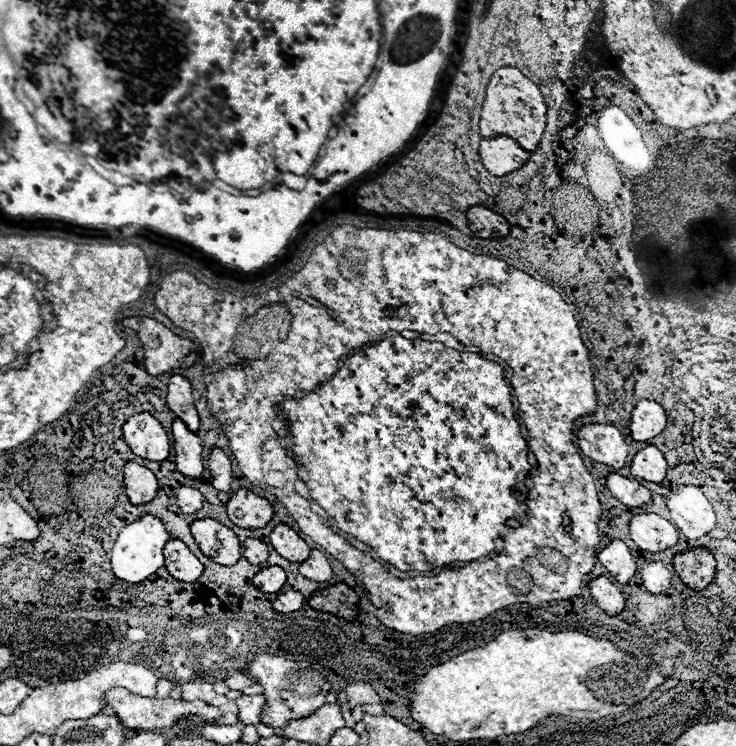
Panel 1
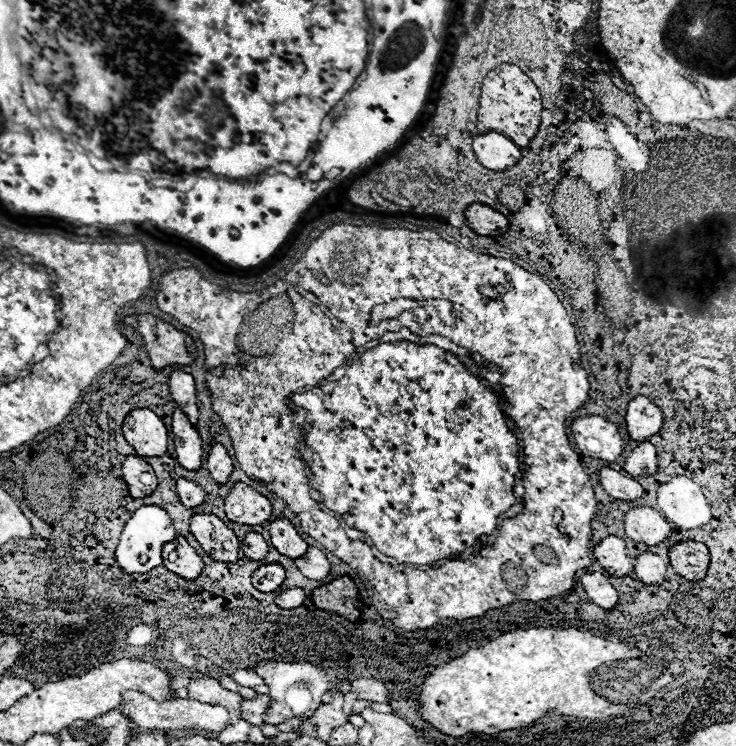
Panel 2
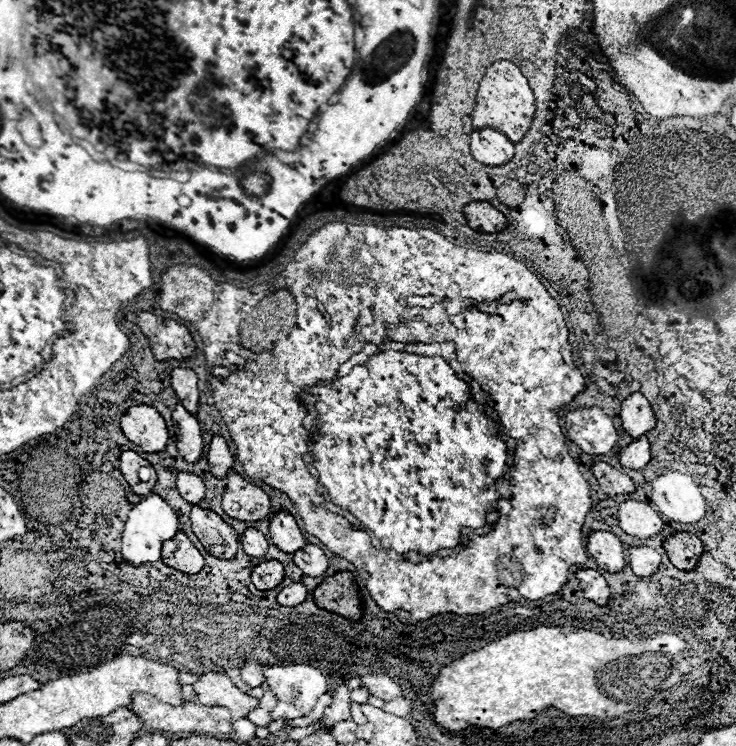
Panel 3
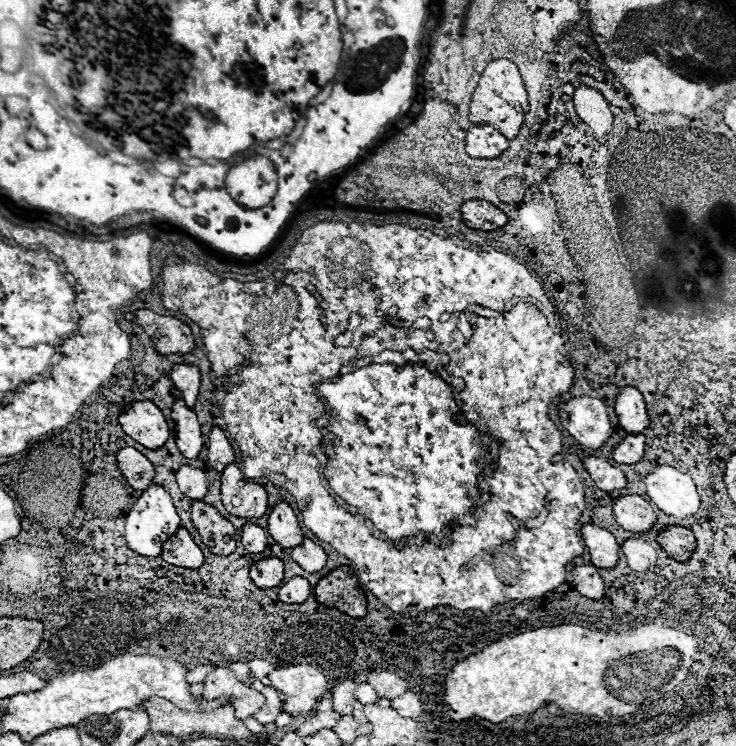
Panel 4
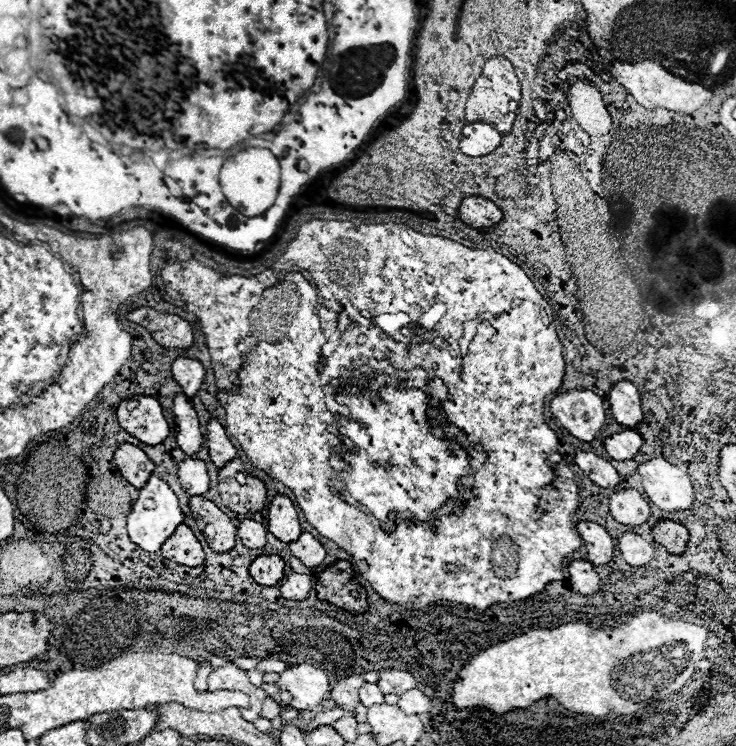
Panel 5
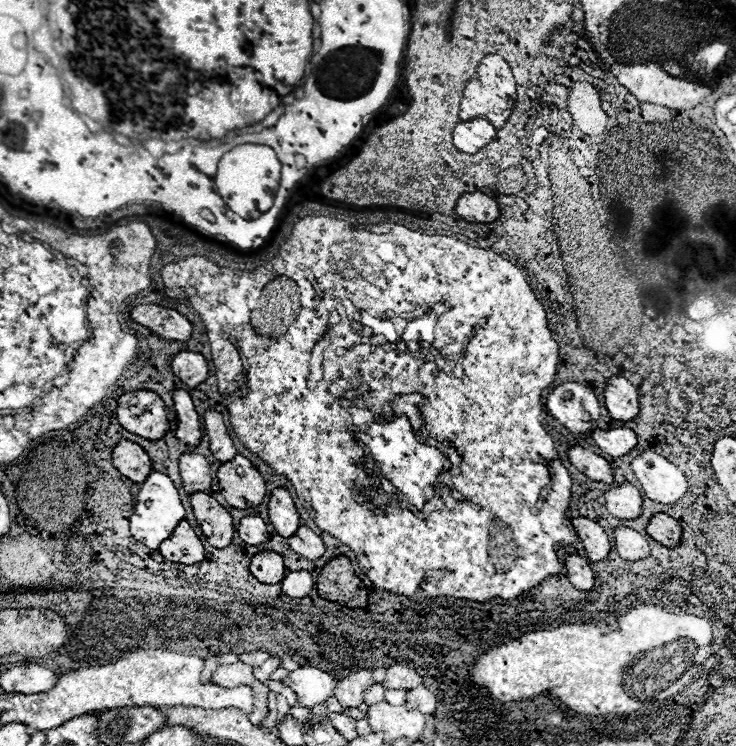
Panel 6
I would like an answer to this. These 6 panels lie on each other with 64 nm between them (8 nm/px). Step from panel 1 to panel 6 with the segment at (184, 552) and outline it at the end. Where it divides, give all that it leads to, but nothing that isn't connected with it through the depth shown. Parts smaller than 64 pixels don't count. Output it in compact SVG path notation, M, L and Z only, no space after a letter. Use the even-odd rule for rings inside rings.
M184 520L176 526L176 534L160 544L160 554L178 564L198 564L204 560L204 546L194 534L194 528Z

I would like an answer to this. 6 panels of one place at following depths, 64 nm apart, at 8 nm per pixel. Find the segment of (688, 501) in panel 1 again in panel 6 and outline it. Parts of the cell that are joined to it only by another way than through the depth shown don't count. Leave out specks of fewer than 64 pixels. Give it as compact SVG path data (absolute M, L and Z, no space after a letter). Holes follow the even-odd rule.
M646 450L630 466L642 484L642 492L656 504L676 504L688 492L686 476L656 452Z

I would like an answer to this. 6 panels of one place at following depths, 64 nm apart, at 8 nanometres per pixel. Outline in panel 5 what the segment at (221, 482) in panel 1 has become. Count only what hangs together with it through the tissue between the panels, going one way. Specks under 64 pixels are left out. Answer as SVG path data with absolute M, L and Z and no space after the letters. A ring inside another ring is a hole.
M210 420L206 424L206 430L208 430L208 454L210 454L210 460L218 468L222 468L224 464L228 464L230 460L236 458L236 448L232 446L224 426L218 420Z

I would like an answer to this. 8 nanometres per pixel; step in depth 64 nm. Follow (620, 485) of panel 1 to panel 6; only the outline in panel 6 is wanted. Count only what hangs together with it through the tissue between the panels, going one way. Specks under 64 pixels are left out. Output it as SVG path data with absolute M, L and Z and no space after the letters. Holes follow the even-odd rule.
M574 446L568 450L568 460L580 470L584 472L588 478L592 478L594 482L602 482L602 484L614 484L614 474L612 474L612 466L598 454L582 448L582 446Z

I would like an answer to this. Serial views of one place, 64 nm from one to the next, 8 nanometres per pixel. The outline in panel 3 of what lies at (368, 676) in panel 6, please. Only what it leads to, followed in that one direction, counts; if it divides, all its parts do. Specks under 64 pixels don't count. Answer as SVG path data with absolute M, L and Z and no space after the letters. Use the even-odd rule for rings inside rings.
M344 684L338 686L338 690L334 692L334 706L328 706L322 714L322 726L320 730L330 730L336 722L342 722L346 718L350 718L350 702L348 702L348 688Z

